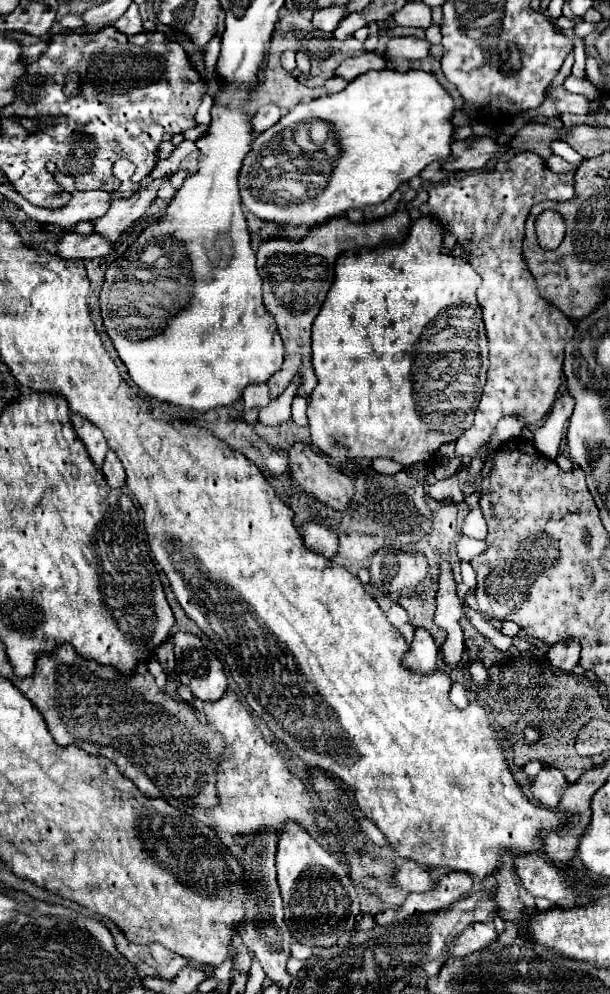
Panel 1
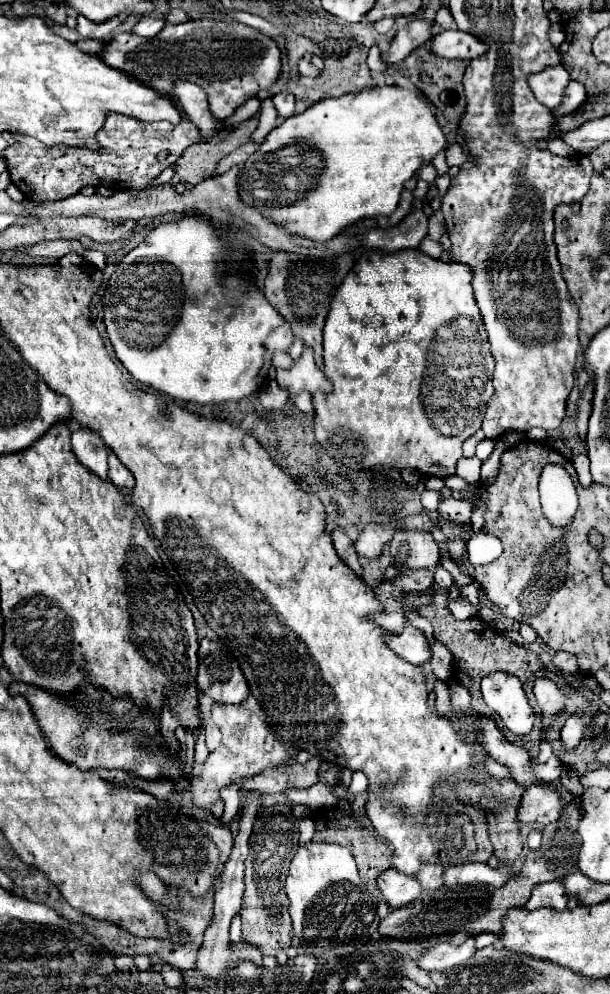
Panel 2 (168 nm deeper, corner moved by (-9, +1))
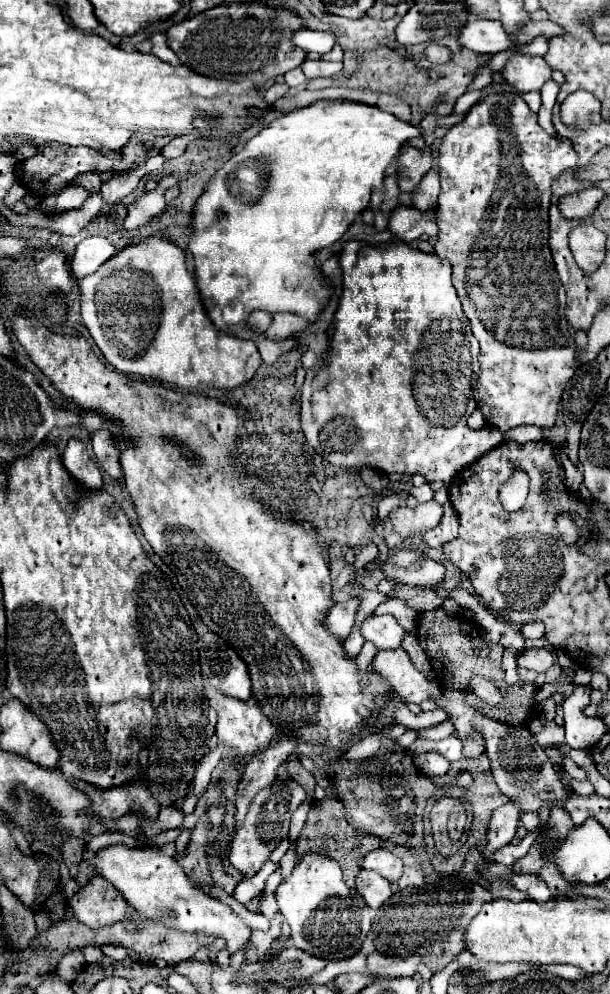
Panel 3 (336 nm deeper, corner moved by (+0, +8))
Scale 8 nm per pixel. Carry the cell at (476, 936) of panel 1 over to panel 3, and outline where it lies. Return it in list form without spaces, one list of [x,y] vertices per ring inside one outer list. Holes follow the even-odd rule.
[[[371,952],[367,956],[367,974],[371,978],[414,978],[418,974],[421,956],[383,956],[379,952]]]

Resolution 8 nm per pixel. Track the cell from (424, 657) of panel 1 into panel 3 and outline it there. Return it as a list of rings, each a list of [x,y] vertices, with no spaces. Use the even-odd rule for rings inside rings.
[[[371,614],[365,618],[361,626],[361,634],[365,640],[373,642],[379,650],[385,650],[385,648],[399,648],[405,630],[391,614],[383,614],[383,616]]]

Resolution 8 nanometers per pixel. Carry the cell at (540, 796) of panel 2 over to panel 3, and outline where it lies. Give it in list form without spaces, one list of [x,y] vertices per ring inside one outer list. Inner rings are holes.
[[[507,802],[505,806],[499,806],[489,822],[489,832],[487,832],[487,846],[483,850],[483,856],[487,862],[495,860],[495,852],[509,844],[515,834],[517,834],[517,824],[519,824],[519,806],[515,802]]]

